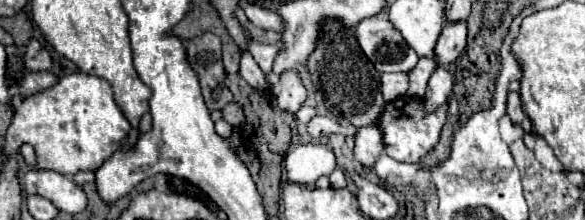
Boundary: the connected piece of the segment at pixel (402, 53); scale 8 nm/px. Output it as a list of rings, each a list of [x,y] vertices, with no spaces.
[[[373,16],[357,26],[357,40],[379,72],[411,72],[417,66],[417,52],[385,16]]]

